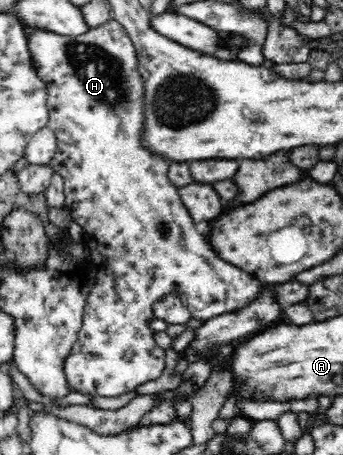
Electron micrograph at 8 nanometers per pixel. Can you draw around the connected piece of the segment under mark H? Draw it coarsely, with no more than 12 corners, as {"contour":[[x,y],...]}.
{"contour":[[117,20],[28,29],[64,207],[99,265],[72,392],[159,379],[164,295],[195,320],[264,284],[223,260],[143,146]]}

